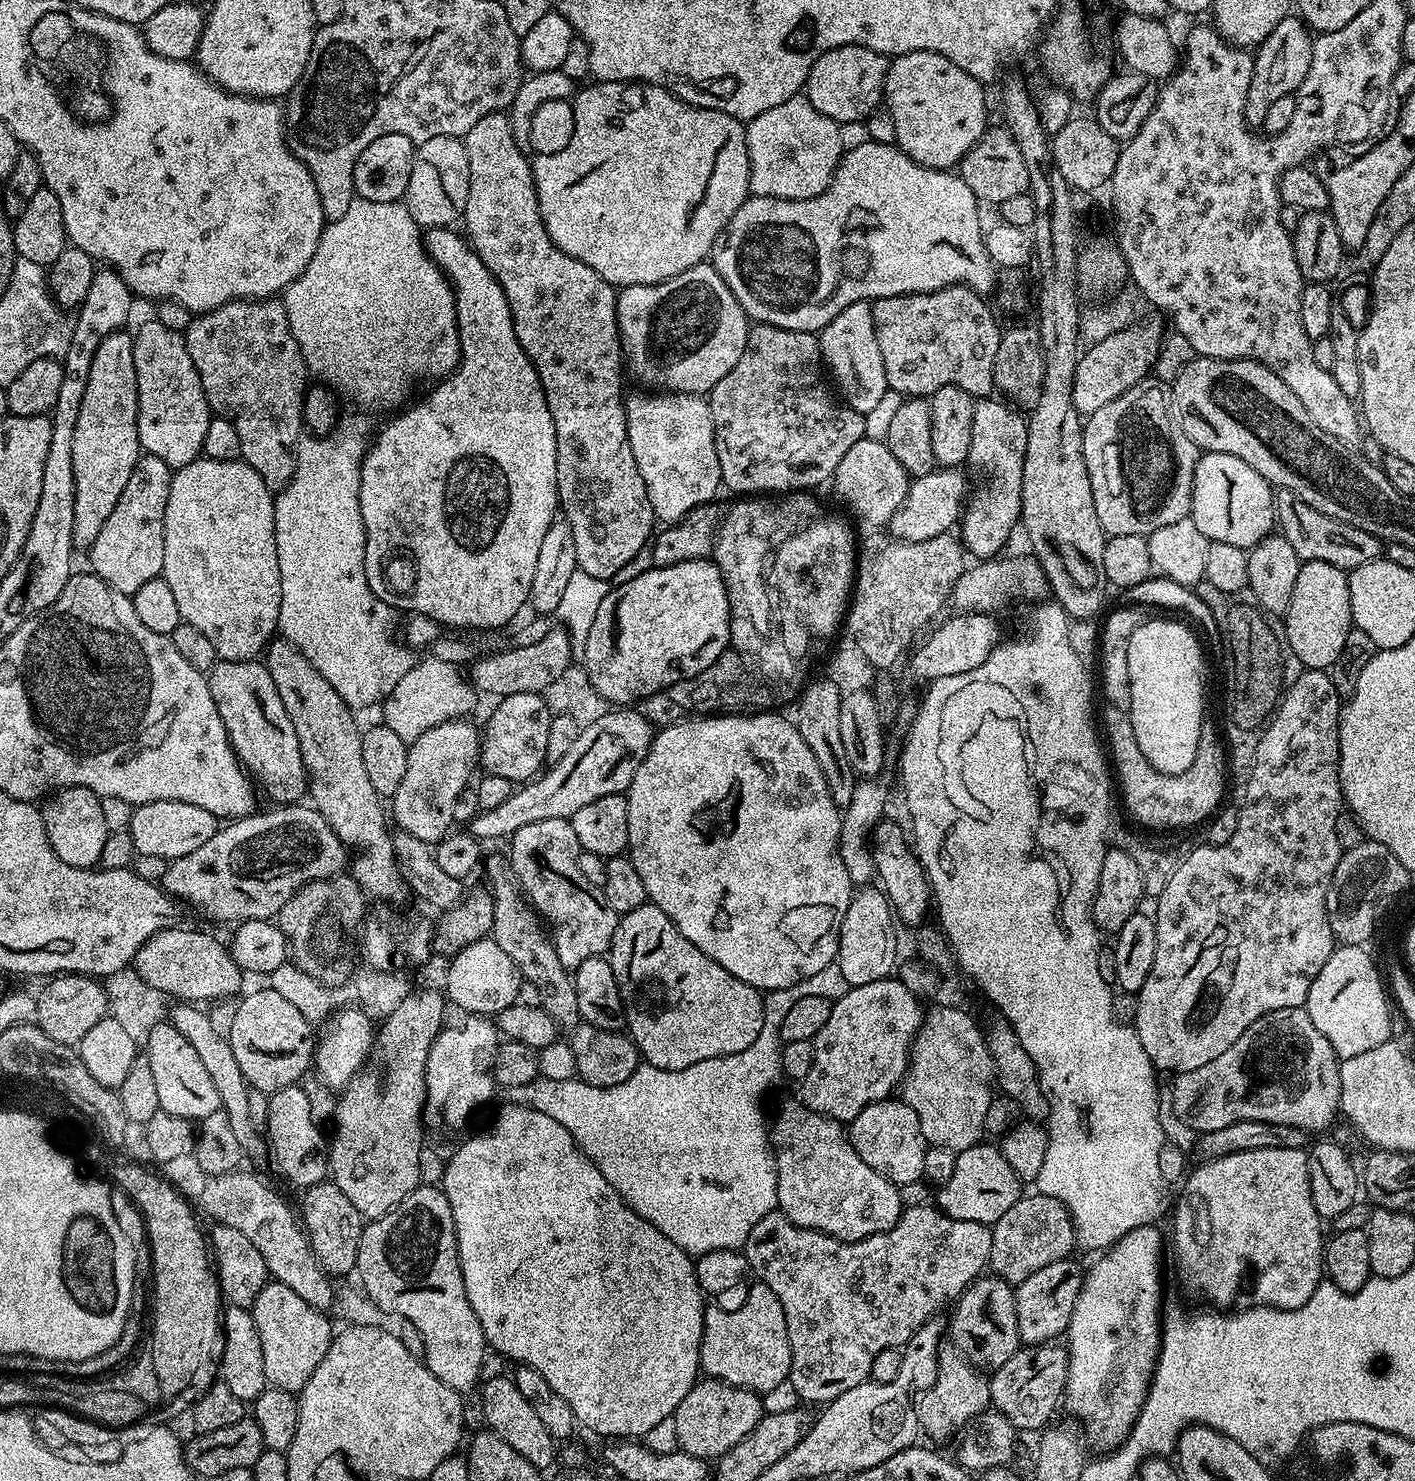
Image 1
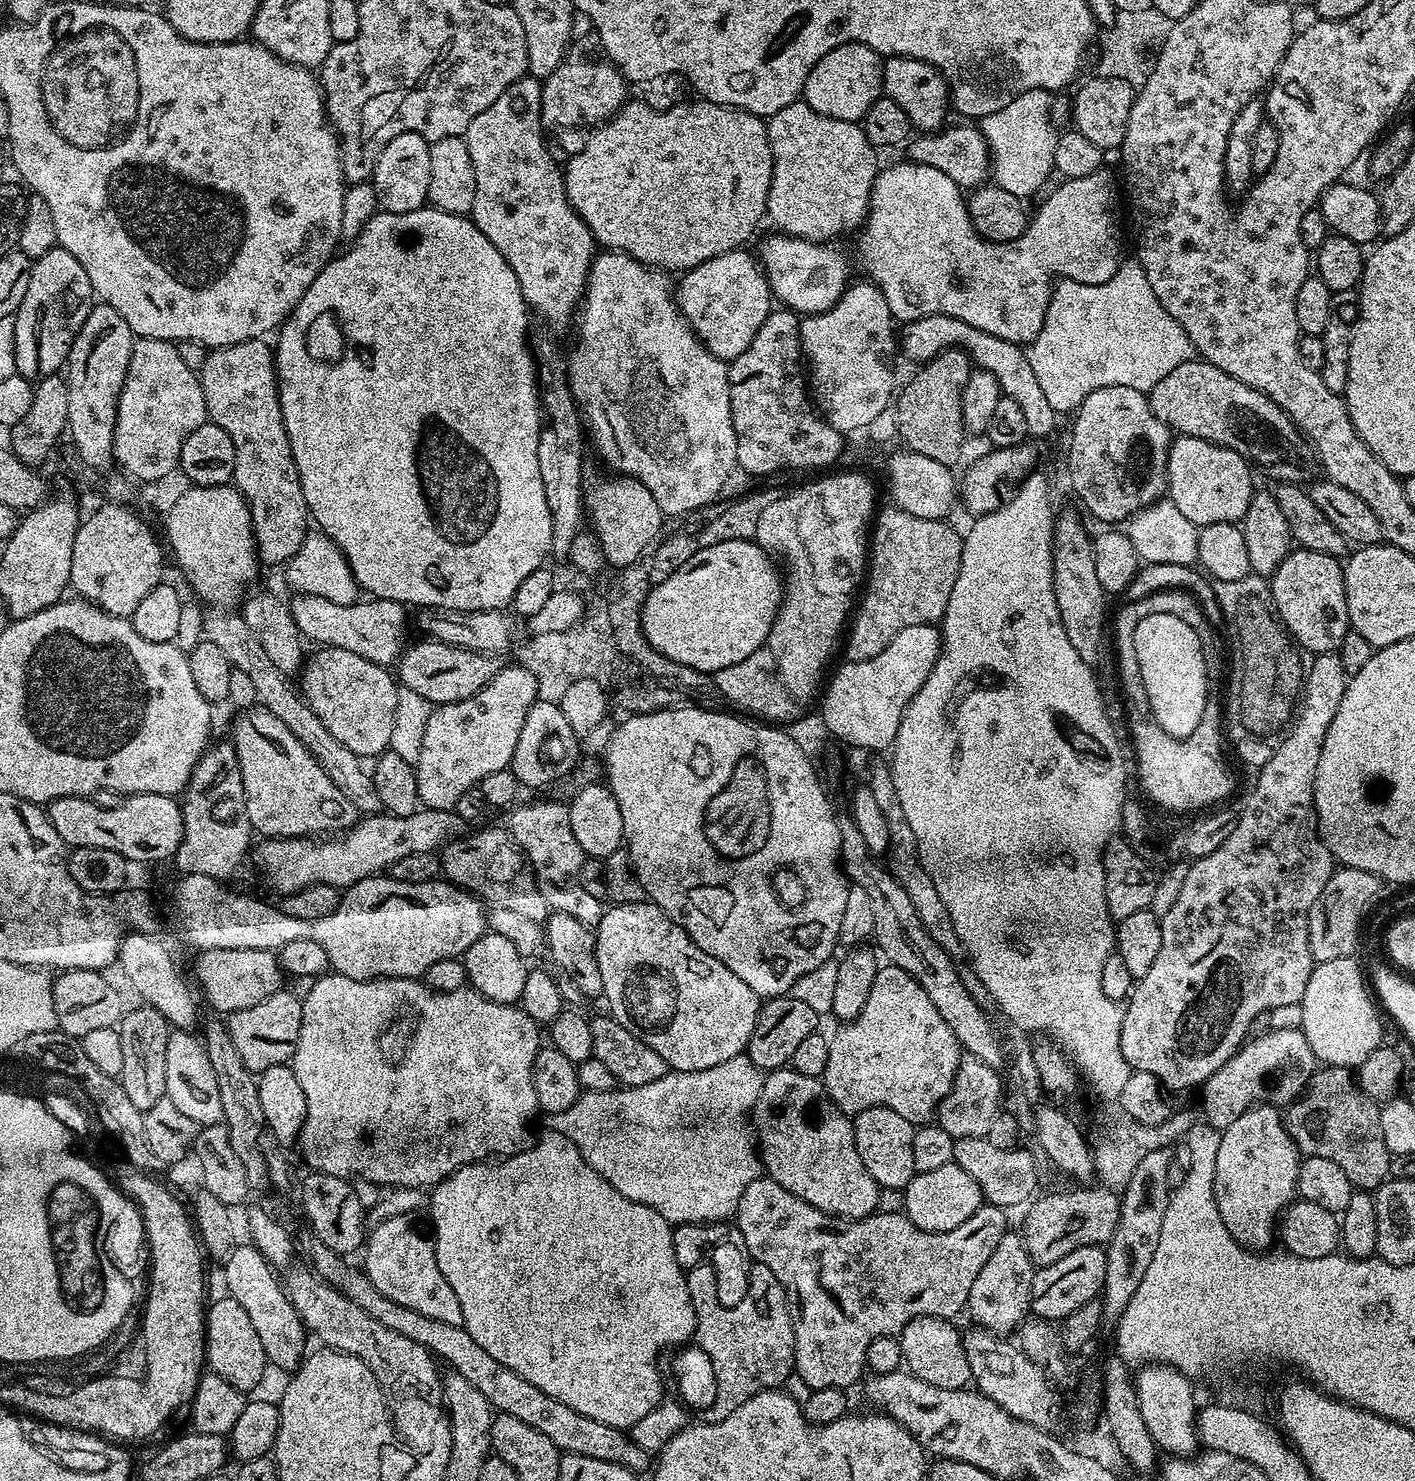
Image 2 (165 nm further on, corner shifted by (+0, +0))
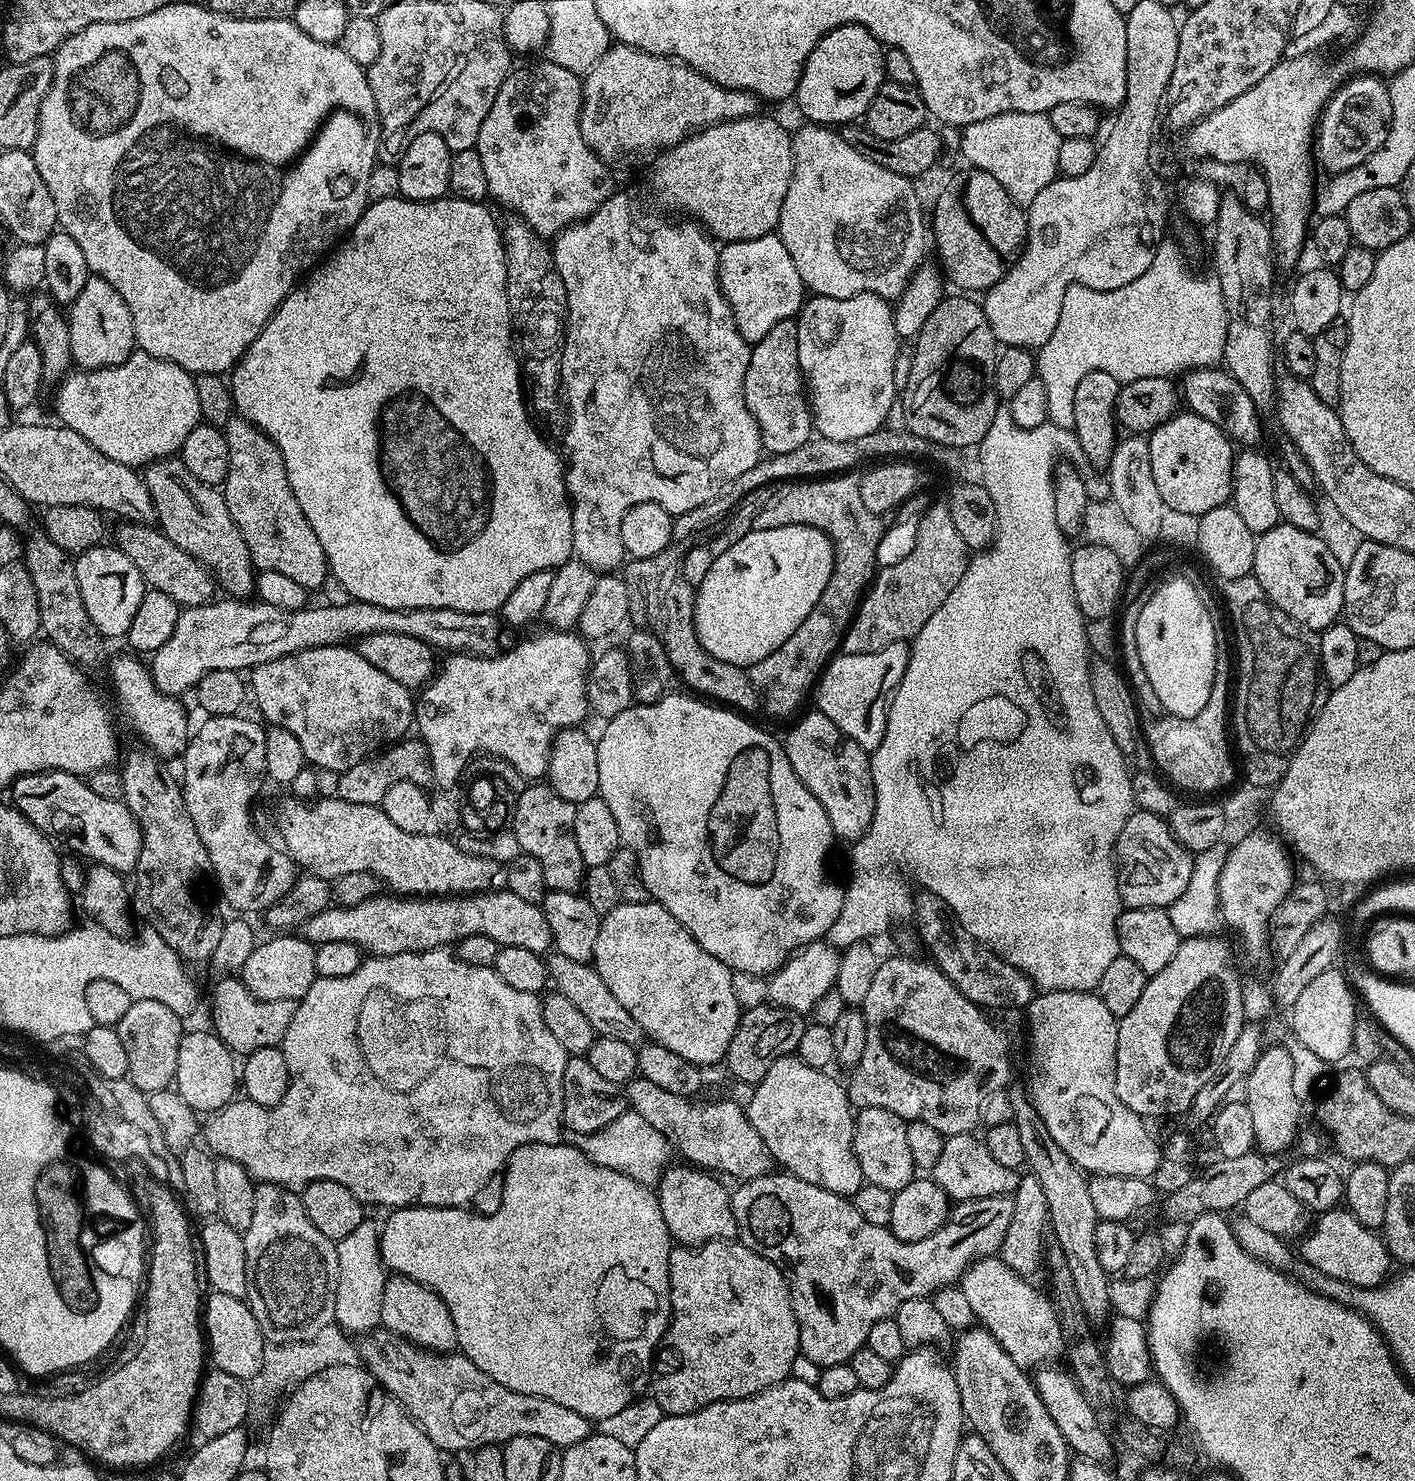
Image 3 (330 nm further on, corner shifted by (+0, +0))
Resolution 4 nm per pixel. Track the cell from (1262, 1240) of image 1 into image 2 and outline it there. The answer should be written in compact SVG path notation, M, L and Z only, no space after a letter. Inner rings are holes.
M1256 1104L1248 1108L1244 1113L1239 1114L1238 1118L1234 1119L1230 1125L1222 1129L1220 1134L1220 1141L1218 1142L1218 1158L1214 1158L1214 1198L1218 1206L1218 1214L1222 1216L1222 1222L1226 1222L1226 1230L1230 1230L1230 1234L1239 1244L1244 1245L1248 1250L1264 1250L1269 1247L1268 1244L1278 1232L1278 1217L1289 1204L1292 1203L1294 1197L1297 1195L1297 1180L1299 1178L1299 1168L1302 1157L1296 1150L1296 1143L1290 1138L1290 1134L1286 1134L1284 1129L1284 1122L1282 1119L1282 1112L1279 1107L1271 1104Z

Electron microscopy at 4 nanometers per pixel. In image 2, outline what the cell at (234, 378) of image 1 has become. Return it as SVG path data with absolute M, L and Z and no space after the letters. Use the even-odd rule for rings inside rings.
M263 339L247 340L246 342L238 342L234 346L213 348L209 351L208 357L206 358L206 366L202 368L198 375L200 377L200 385L202 386L202 394L206 398L208 420L211 421L211 423L222 426L222 430L226 430L226 434L230 434L230 438L234 441L234 474L232 475L232 484L244 495L244 501L248 503L248 509L252 515L252 529L256 535L256 551L259 559L263 561L263 563L265 560L268 564L280 564L280 566L284 566L287 565L290 558L294 558L294 554L298 554L302 542L310 534L310 513L306 506L306 498L302 494L302 482L298 478L298 466L294 466L294 454L290 450L290 438L286 434L286 422L282 422L280 386L276 383L276 361L274 359L274 352L269 345L267 348L264 343L265 341Z

